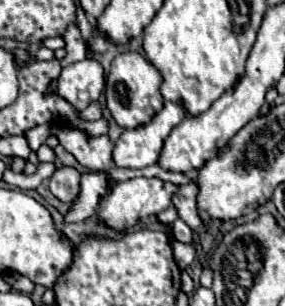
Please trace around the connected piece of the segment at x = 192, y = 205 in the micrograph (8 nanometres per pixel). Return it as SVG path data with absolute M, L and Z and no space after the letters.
M197 184L179 186L177 194L173 194L173 206L179 212L179 218L183 218L195 234L203 234L203 232L207 232L207 222L203 218L199 218L197 194L199 194Z

